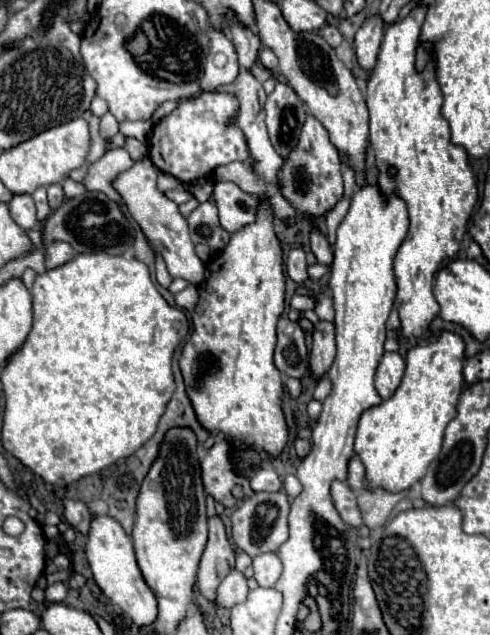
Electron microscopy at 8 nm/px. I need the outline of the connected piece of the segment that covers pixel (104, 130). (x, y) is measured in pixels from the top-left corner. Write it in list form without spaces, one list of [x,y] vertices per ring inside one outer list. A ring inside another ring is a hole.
[[[106,113],[106,115],[102,117],[102,123],[100,123],[100,135],[102,135],[104,139],[110,139],[110,137],[114,137],[116,133],[118,133],[118,121],[114,119],[114,115]]]

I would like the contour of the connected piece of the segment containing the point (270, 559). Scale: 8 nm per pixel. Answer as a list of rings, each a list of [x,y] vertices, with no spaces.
[[[262,553],[254,557],[254,577],[260,587],[274,587],[278,577],[282,575],[282,561],[276,553]]]

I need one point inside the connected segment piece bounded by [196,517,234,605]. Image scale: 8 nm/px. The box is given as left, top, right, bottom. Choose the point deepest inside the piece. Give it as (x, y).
(218, 560)

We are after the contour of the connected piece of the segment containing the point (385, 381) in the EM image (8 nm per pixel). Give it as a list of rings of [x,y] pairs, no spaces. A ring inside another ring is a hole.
[[[384,353],[376,371],[376,391],[382,399],[390,399],[404,377],[404,357],[400,353]]]

